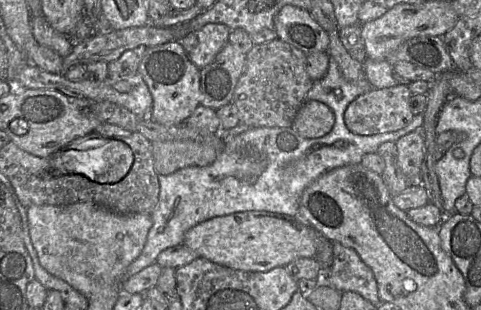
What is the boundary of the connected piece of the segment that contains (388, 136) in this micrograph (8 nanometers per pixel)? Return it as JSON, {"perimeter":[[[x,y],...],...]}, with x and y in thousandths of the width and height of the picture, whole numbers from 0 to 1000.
{"perimeter":[[[686,190],[676,245],[651,261],[638,303],[638,323],[657,323],[678,335],[694,365],[696,394],[690,419],[665,445],[640,448],[624,439],[607,410],[528,410],[489,439],[468,465],[466,484],[432,535],[395,535],[368,548],[353,565],[328,565],[331,645],[312,690],[318,710],[306,777],[293,819],[264,861],[260,906],[301,861],[324,848],[328,823],[343,803],[380,787],[389,745],[410,723],[451,697],[507,681],[555,681],[599,697],[622,694],[622,668],[632,613],[676,555],[728,529],[746,529],[759,497],[784,494],[792,465],[823,458],[834,442],[879,406],[879,368],[863,371],[846,410],[796,432],[755,439],[732,429],[717,403],[715,368],[728,329],[769,294],[775,277],[757,248],[753,258],[717,255],[701,206]]]}

